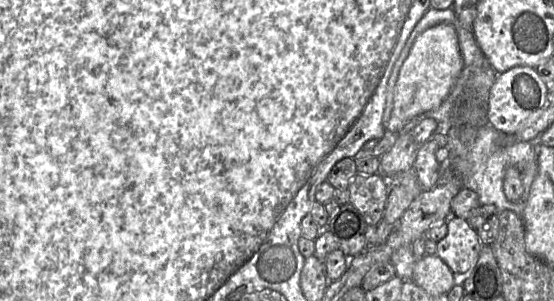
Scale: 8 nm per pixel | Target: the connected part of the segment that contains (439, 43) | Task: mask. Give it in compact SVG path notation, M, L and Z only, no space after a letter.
M448 23L437 24L420 33L403 62L393 93L393 108L385 132L376 145L365 150L368 156L381 157L392 148L402 129L414 117L440 107L452 91L461 70L463 59L454 27Z

